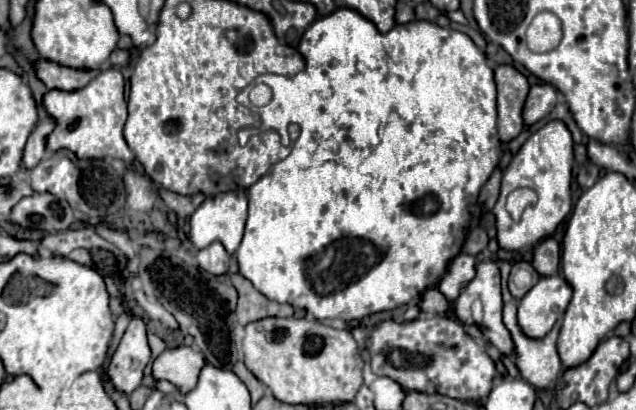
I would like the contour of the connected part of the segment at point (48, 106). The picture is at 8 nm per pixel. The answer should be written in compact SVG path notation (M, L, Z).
M104 69L86 87L76 91L48 89L42 97L42 105L46 115L56 121L56 127L46 137L46 151L70 149L76 157L116 157L128 165L134 161L134 153L128 149L122 135L128 113L124 103L124 77L120 69Z

